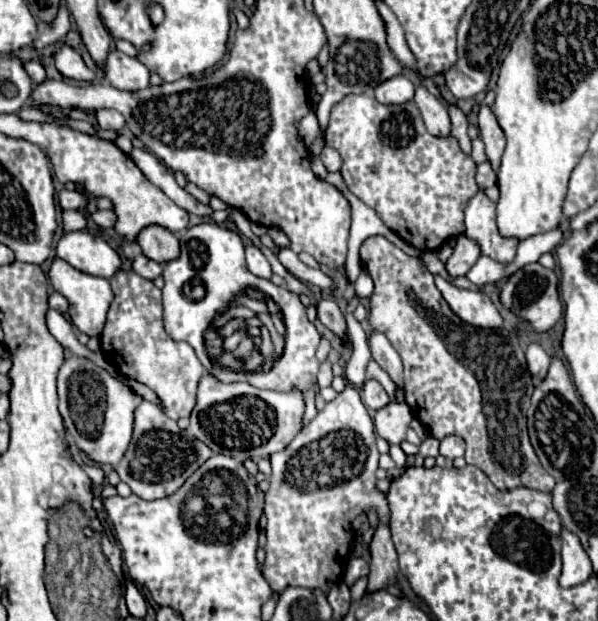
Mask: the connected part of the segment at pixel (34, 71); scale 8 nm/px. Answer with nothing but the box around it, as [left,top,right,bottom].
[25,60,45,84]

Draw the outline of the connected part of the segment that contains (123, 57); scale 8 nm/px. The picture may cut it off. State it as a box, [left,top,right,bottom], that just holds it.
[105,50,149,90]

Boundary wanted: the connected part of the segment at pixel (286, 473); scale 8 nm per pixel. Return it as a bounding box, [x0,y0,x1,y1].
[263,386,389,594]

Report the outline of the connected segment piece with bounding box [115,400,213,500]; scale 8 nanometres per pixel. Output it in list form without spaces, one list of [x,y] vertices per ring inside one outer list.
[[[141,400],[135,408],[135,424],[133,424],[133,438],[123,456],[117,464],[115,472],[119,474],[121,482],[125,482],[135,496],[143,500],[157,500],[165,498],[181,488],[181,484],[211,456],[213,452],[209,446],[193,438],[187,430],[181,430],[175,420],[167,418],[161,408],[153,402]]]

